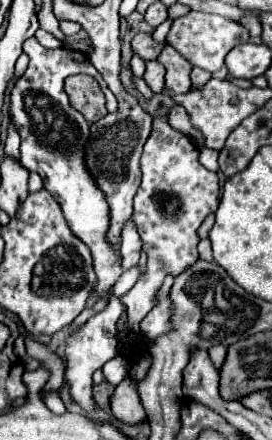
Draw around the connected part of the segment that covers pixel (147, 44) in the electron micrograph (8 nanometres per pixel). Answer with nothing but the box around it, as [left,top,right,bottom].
[131,33,167,61]

